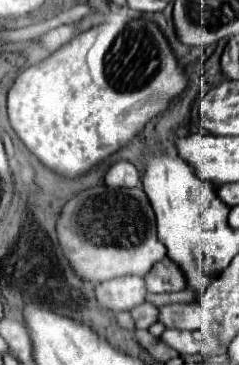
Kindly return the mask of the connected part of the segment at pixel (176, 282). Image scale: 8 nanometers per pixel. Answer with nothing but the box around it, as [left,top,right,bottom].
[145,257,187,293]

